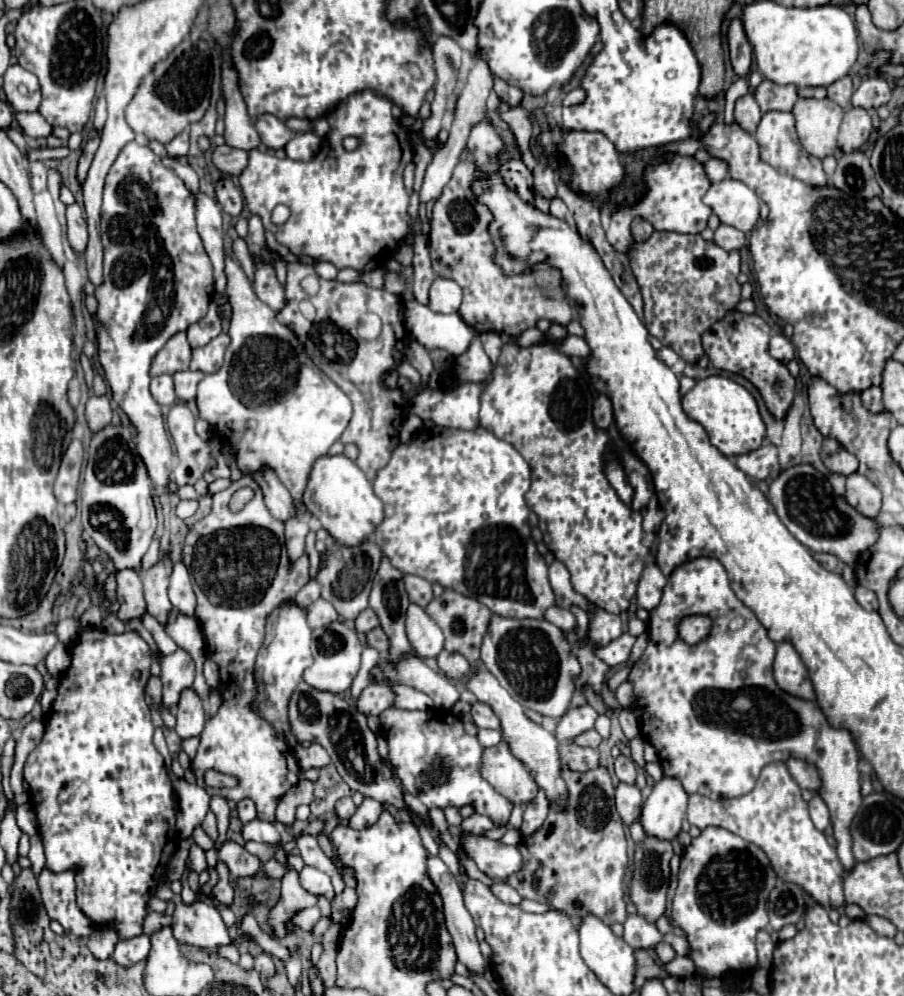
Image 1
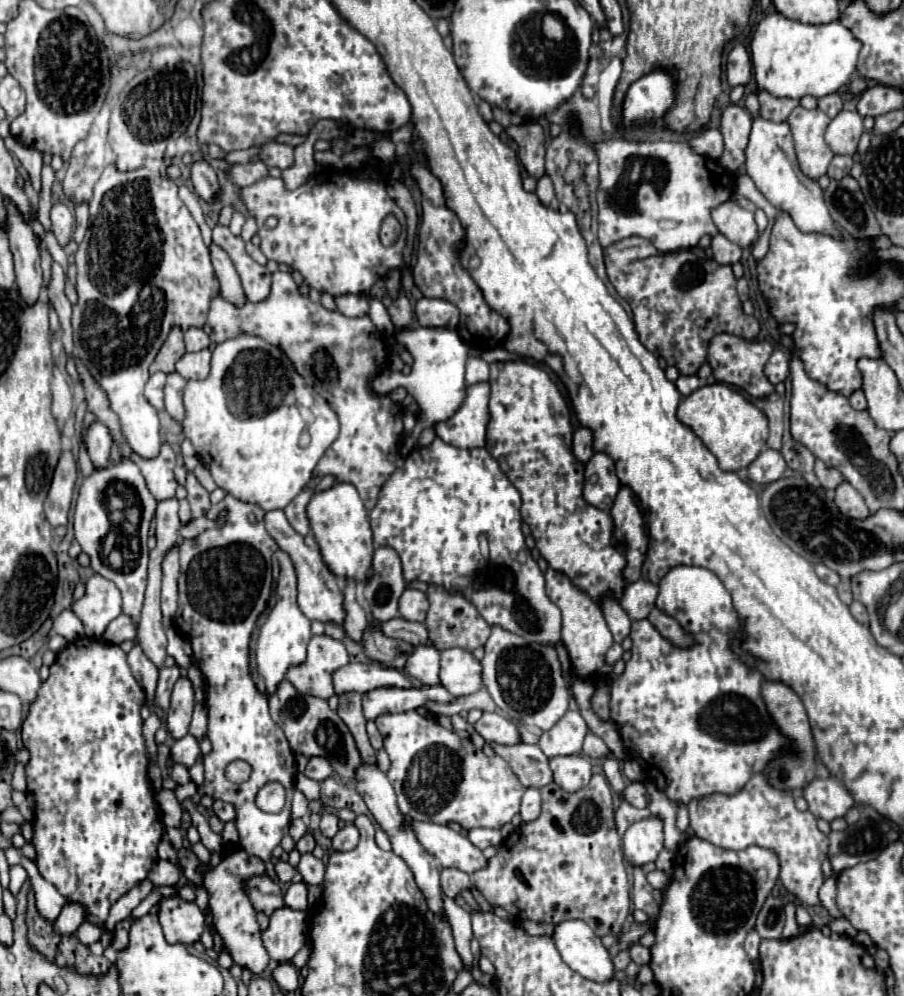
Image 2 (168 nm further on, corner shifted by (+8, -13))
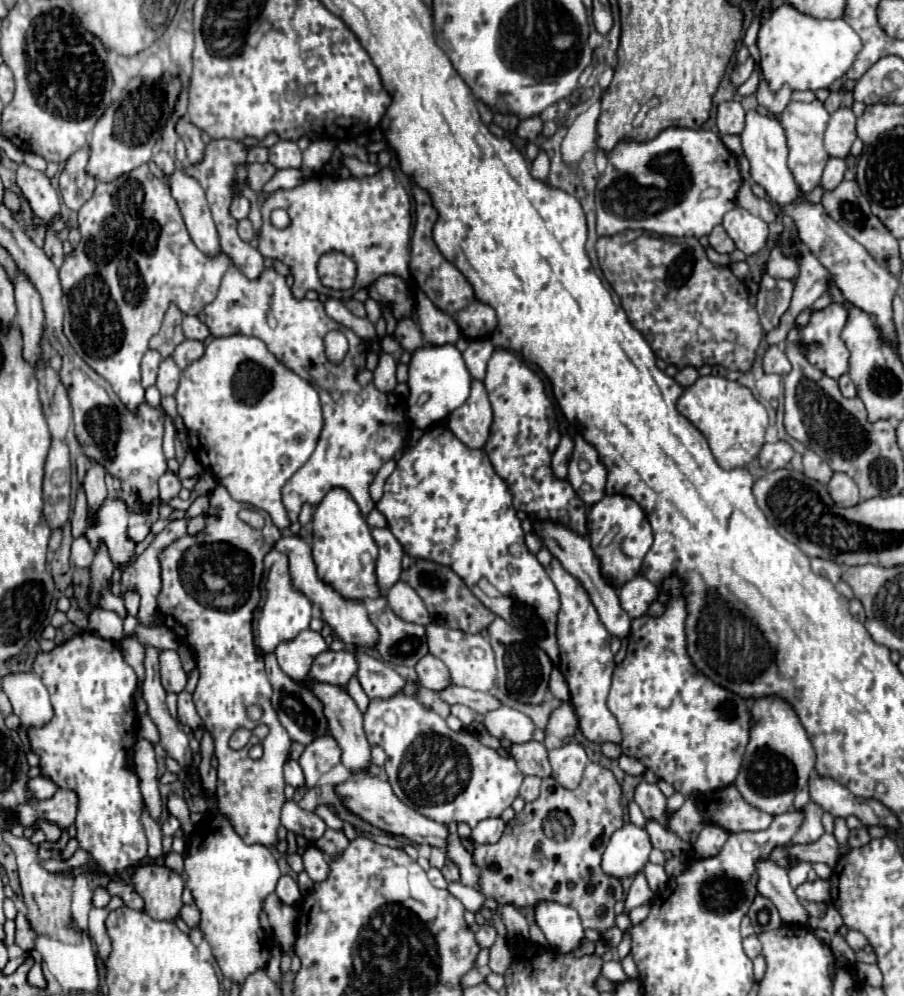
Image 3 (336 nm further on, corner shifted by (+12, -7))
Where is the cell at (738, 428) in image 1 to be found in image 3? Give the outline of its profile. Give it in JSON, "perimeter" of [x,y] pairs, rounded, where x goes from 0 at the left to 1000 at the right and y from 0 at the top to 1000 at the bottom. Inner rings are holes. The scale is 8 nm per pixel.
{"perimeter":[[[794,377],[772,379],[772,383],[759,389],[754,399],[750,401],[750,413],[761,423],[765,423],[765,427],[781,439],[788,457],[799,471],[827,467],[832,461],[838,459],[845,447],[850,415],[845,407],[834,401],[832,393],[819,387],[816,383],[808,383]]]}

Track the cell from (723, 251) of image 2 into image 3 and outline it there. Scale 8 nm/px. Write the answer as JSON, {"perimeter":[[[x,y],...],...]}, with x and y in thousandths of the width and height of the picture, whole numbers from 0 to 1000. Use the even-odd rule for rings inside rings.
{"perimeter":[[[792,226],[792,230],[783,236],[785,240],[785,246],[790,252],[794,254],[810,254],[814,248],[812,248],[812,242],[805,238],[805,234],[801,232],[799,226]]]}

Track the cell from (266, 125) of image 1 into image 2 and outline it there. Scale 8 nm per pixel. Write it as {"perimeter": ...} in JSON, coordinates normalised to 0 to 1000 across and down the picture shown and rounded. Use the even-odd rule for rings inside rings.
{"perimeter":[[[296,142],[290,146],[285,160],[290,164],[294,164],[296,168],[308,168],[308,170],[316,170],[325,164],[325,150],[321,146],[308,144],[308,142]]]}

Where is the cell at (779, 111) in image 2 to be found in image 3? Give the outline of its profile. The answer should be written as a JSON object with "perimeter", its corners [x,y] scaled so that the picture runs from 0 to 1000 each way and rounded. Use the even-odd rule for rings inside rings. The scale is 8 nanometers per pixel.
{"perimeter":[[[841,79],[841,85],[838,85],[838,91],[836,91],[836,97],[838,97],[838,105],[847,107],[850,111],[854,111],[856,115],[863,115],[869,105],[874,103],[874,95],[876,95],[876,89],[872,85],[867,85],[865,89],[861,91],[852,91],[850,89],[850,83],[845,79]]]}

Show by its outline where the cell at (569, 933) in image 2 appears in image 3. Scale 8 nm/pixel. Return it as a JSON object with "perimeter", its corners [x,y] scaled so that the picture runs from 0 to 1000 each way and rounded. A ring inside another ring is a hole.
{"perimeter":[[[595,905],[591,909],[591,925],[617,957],[631,957],[646,941],[639,917],[615,905]]]}

